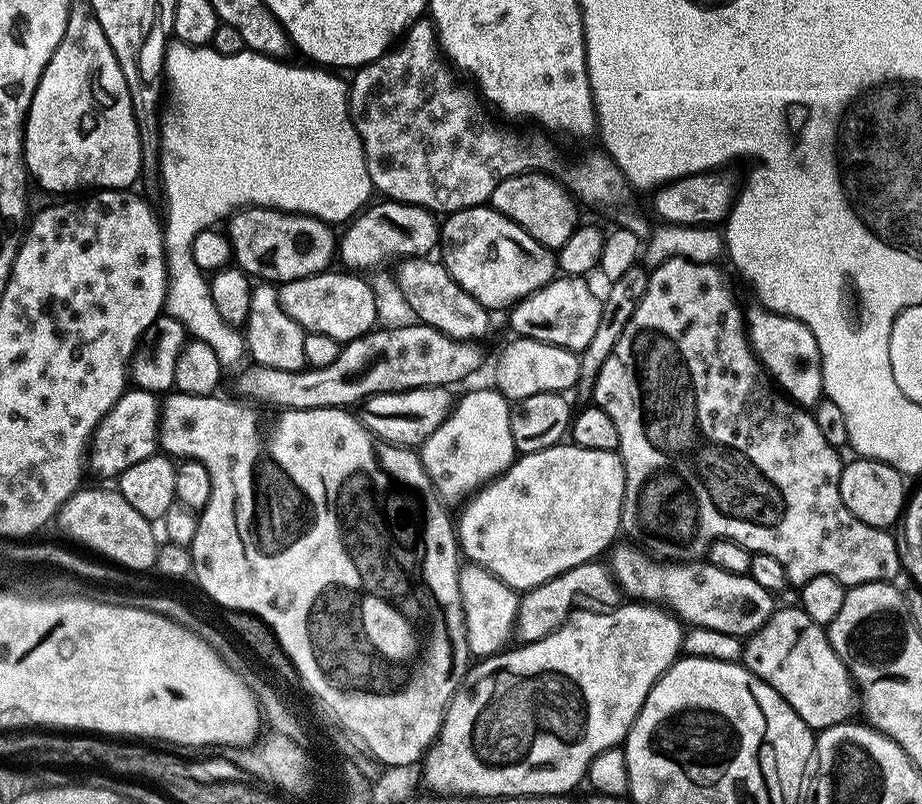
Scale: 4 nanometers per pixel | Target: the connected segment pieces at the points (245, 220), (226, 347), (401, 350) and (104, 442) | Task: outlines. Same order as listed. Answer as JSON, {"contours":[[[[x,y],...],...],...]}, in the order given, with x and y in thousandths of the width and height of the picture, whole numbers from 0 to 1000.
{"contours":[[[[265,256],[246,270],[245,295],[251,305],[251,317],[260,335],[270,345],[281,346],[286,351],[307,351],[338,343],[343,338],[357,337],[356,328],[367,313],[367,294],[351,275],[339,269],[328,269],[323,264],[305,264],[302,259]]],[[[195,299],[179,302],[179,318],[182,336],[182,363],[179,373],[179,389],[191,399],[209,422],[223,425],[234,439],[240,456],[256,454],[268,442],[265,417],[253,404],[244,400],[228,366],[225,342],[214,331],[209,318],[209,301],[204,299],[204,313],[195,313]]],[[[450,400],[435,408],[409,407],[395,418],[376,424],[370,432],[367,445],[358,450],[358,455],[328,460],[297,460],[283,453],[274,451],[260,470],[260,483],[266,494],[294,505],[300,510],[318,507],[319,510],[336,510],[337,507],[377,507],[409,493],[415,488],[439,488],[450,483],[479,483],[491,480],[498,473],[507,470],[511,463],[521,458],[521,440],[517,429],[512,425],[492,423],[474,409],[457,400]]],[[[140,481],[113,517],[103,539],[98,555],[99,581],[101,577],[111,591],[128,595],[133,587],[141,585],[145,575],[154,575],[154,570],[170,566],[175,524],[176,502],[170,489],[161,488],[157,483]]]]}

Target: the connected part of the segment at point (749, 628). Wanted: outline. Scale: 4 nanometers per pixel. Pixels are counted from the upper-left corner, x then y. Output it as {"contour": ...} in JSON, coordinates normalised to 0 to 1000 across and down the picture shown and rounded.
{"contour":[[[685,687],[682,692],[672,692],[668,697],[668,701],[666,700],[666,715],[676,735],[678,738],[681,736],[682,743],[689,744],[694,749],[706,749],[713,754],[719,754],[726,759],[728,759],[743,777],[754,779],[756,781],[769,781],[770,784],[783,785],[784,789],[796,790],[802,794],[810,794],[819,789],[830,775],[832,775],[833,770],[836,769],[838,761],[842,760],[844,751],[843,748],[839,749],[838,738],[831,735],[826,729],[822,729],[822,724],[818,724],[813,715],[804,714],[800,711],[789,711],[787,709],[783,709],[779,704],[774,704],[771,699],[762,699],[764,701],[751,701],[755,699],[742,699],[736,704],[725,704],[729,706],[710,706],[709,703],[706,701],[705,698],[702,697],[698,692],[693,692],[692,688]]]}

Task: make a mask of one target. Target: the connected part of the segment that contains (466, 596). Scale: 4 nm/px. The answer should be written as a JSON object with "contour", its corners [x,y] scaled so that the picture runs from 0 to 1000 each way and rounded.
{"contour":[[[511,699],[504,700],[497,719],[499,748],[503,755],[502,780],[508,780],[508,801],[512,806],[522,806],[522,812],[537,813],[552,805],[555,780],[561,780],[564,764],[565,743],[561,733],[546,726],[536,714]]]}

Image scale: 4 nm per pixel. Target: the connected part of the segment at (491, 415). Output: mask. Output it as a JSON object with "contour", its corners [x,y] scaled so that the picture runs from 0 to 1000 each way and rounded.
{"contour":[[[537,481],[516,483],[500,498],[498,494],[479,530],[454,553],[453,566],[462,590],[483,623],[502,623],[530,597],[543,592],[561,571],[557,544],[553,541],[554,514],[553,499]]]}

